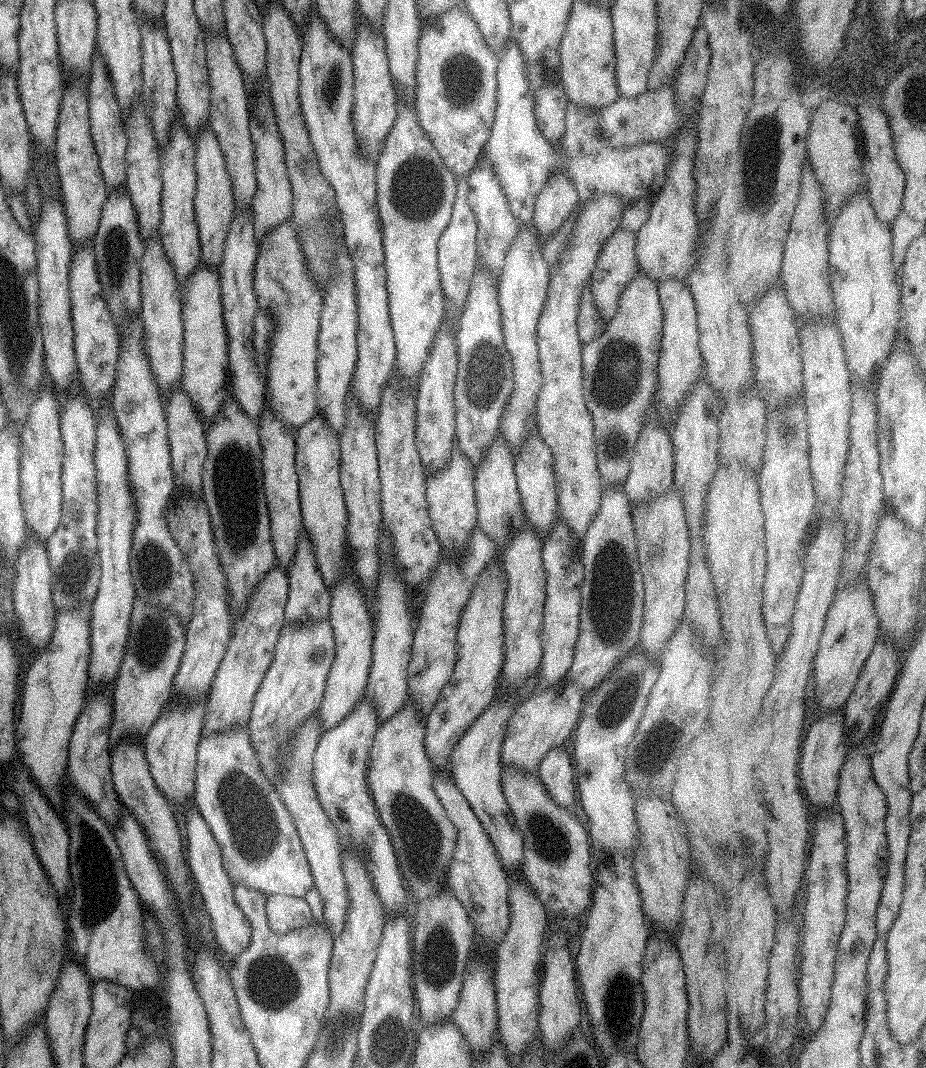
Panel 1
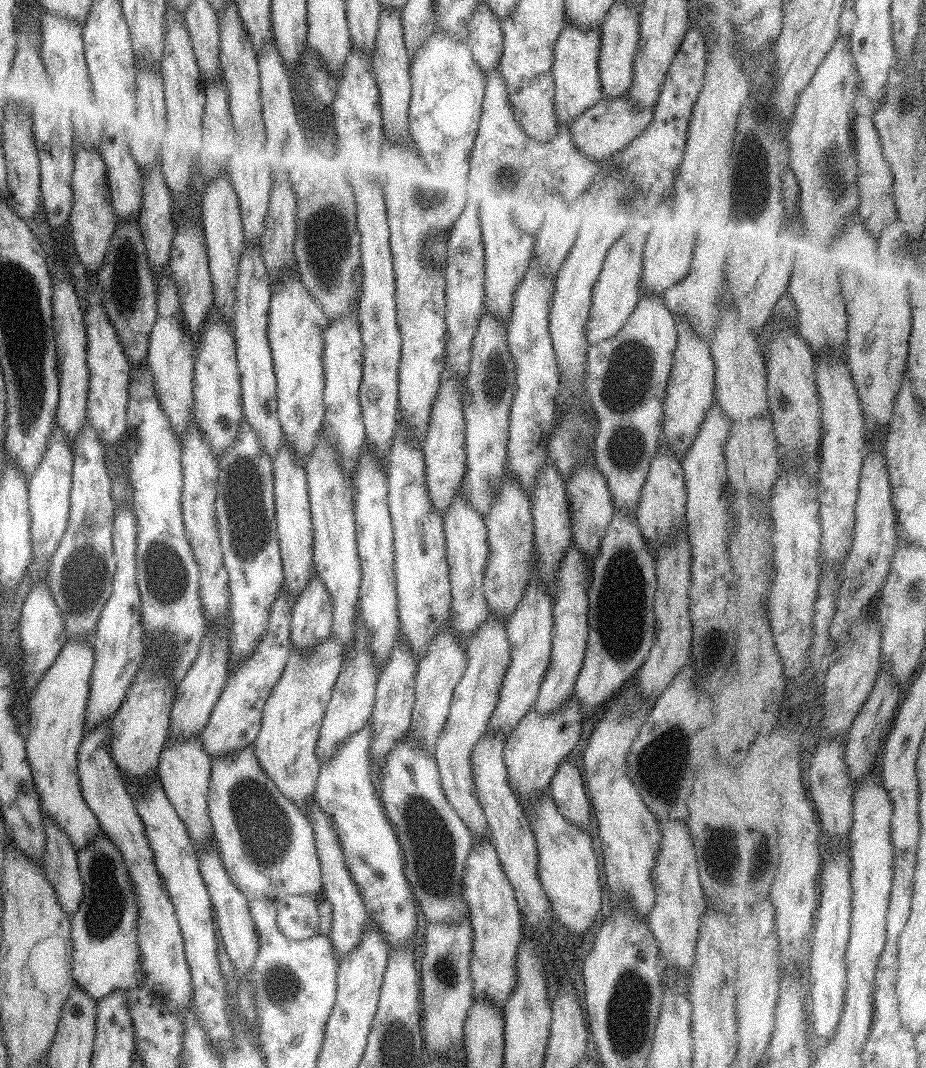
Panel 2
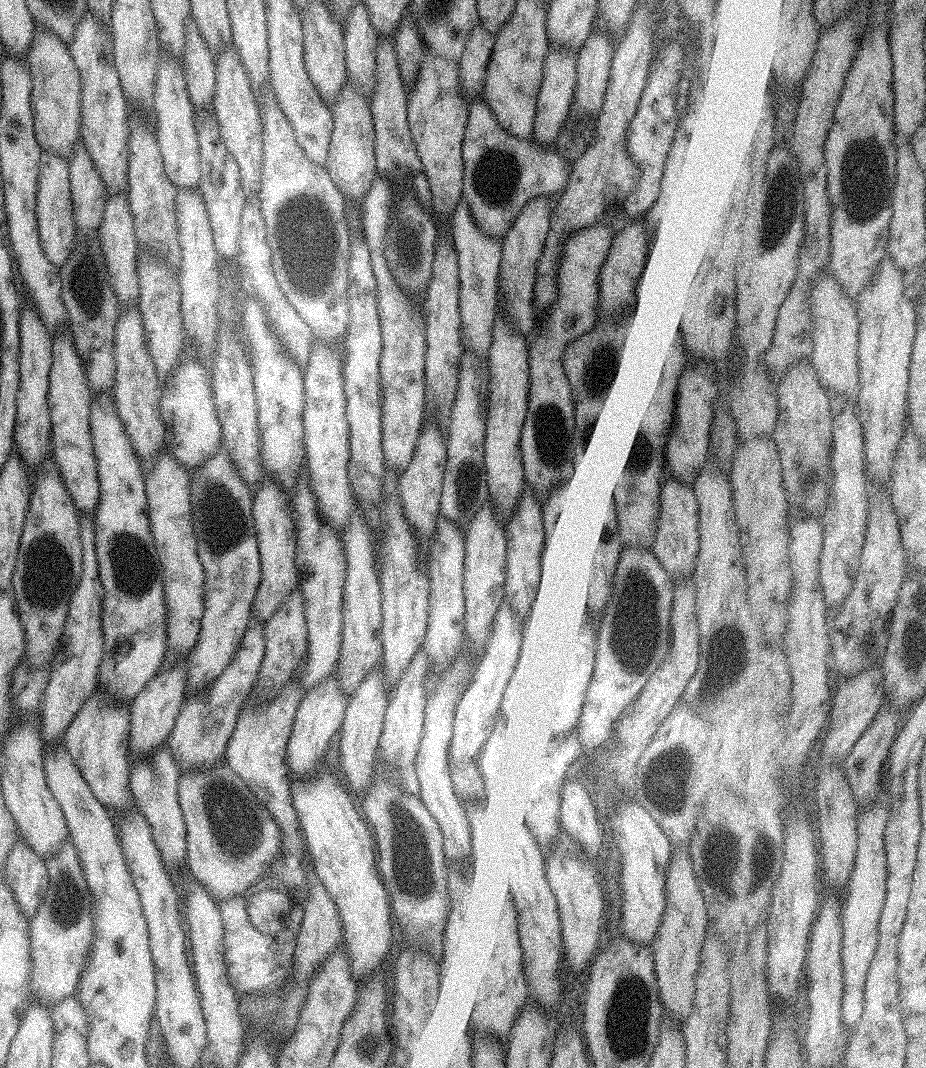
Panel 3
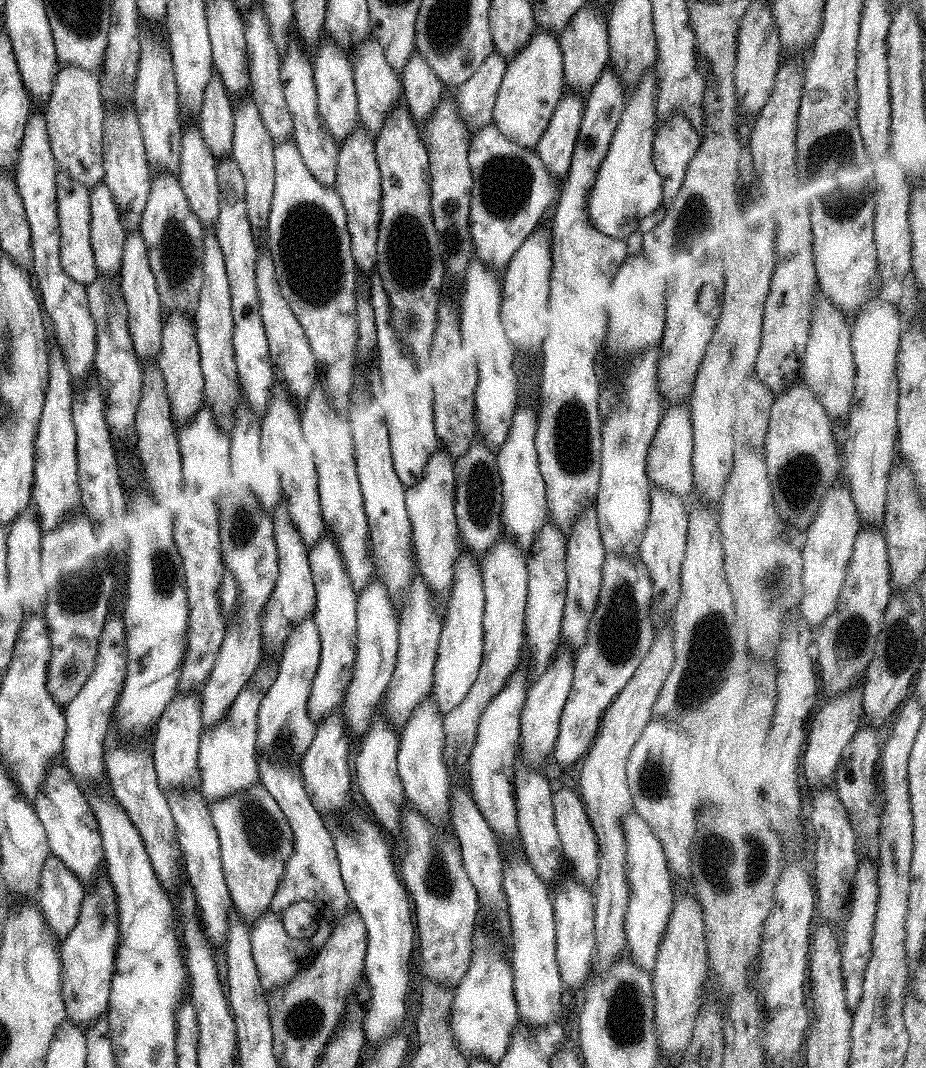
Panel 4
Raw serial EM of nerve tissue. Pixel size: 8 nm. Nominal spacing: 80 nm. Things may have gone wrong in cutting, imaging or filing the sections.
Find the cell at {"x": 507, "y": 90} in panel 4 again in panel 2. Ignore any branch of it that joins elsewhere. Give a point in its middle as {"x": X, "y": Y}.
{"x": 529, "y": 33}

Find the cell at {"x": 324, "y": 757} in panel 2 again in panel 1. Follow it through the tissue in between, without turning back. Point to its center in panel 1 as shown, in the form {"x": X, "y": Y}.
{"x": 351, "y": 623}

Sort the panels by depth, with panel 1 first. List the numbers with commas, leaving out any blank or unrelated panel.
1, 2, 3, 4

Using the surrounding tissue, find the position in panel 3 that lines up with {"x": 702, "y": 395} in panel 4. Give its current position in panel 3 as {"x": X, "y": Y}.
{"x": 713, "y": 403}

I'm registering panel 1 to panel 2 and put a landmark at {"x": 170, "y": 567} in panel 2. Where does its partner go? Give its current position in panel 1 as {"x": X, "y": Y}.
{"x": 160, "y": 565}

